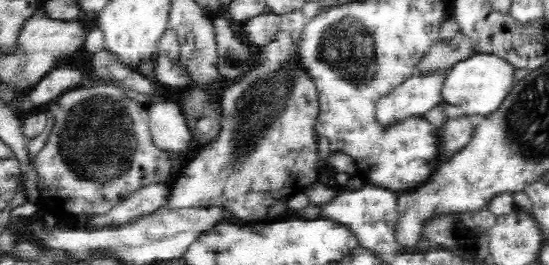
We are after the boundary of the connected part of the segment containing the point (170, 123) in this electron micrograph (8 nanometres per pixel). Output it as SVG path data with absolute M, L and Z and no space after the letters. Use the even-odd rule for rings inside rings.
M155 101L148 107L150 137L161 151L181 152L193 142L185 118L175 103Z

